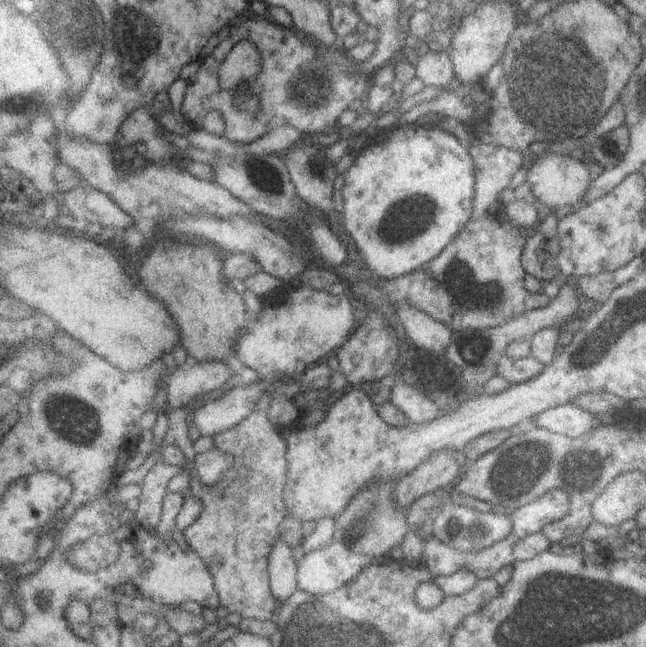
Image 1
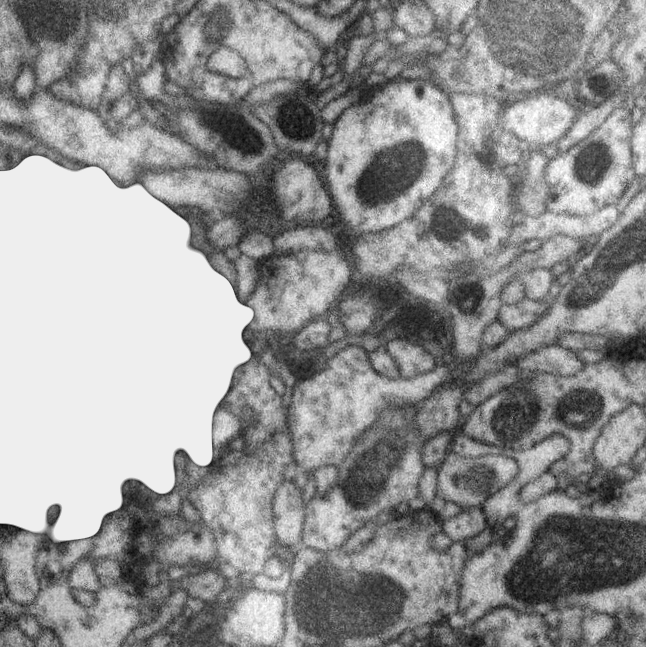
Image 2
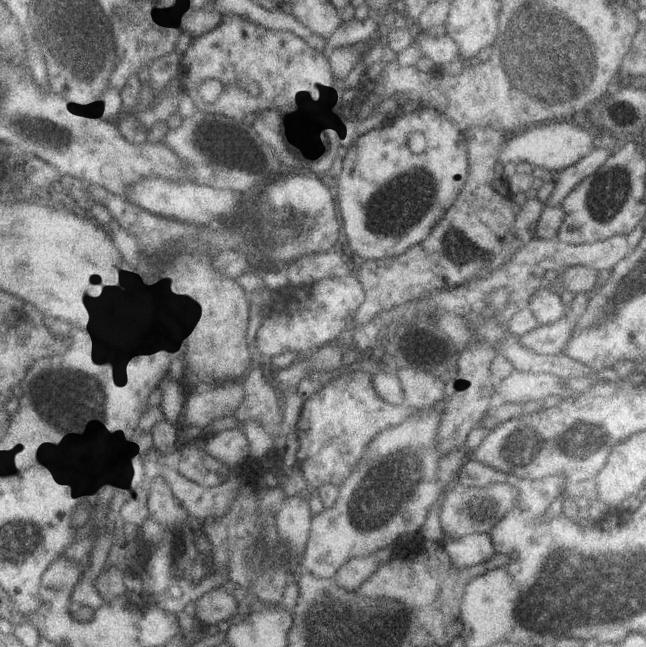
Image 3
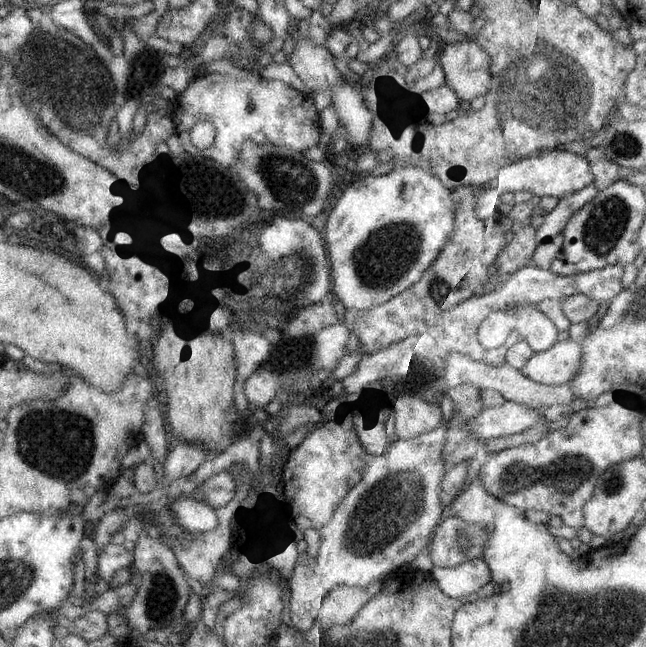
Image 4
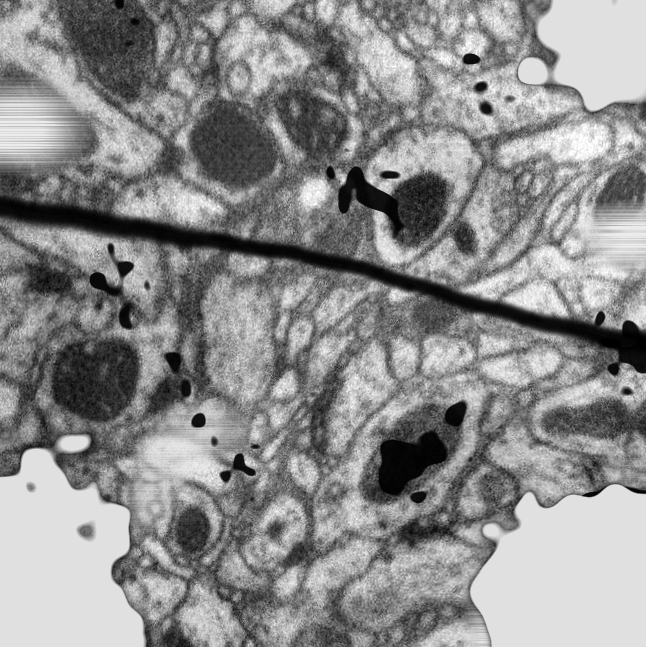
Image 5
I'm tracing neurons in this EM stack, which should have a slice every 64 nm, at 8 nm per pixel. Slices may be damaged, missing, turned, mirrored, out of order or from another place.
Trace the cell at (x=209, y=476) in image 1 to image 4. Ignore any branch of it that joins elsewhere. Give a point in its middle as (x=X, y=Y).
(x=220, y=490)

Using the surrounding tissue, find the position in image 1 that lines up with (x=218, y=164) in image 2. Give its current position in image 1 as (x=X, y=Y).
(x=232, y=202)

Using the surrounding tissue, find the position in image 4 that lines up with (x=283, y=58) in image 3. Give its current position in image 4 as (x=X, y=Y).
(x=275, y=106)

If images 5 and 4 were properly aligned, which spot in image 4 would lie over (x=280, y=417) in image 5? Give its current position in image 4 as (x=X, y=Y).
(x=247, y=478)

